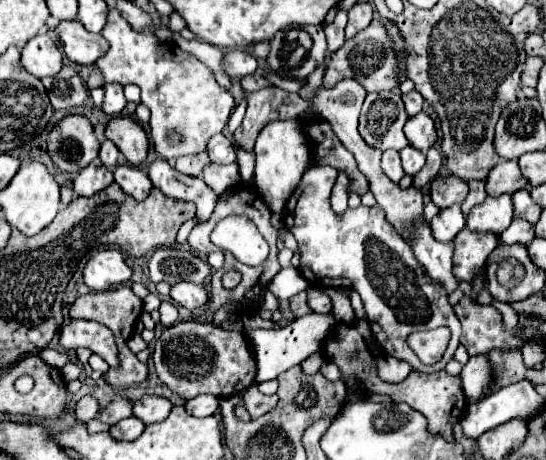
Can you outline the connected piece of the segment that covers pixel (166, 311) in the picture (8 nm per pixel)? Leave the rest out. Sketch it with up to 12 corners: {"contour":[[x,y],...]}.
{"contour":[[171,301],[159,307],[161,325],[173,325],[177,321],[177,307]]}

